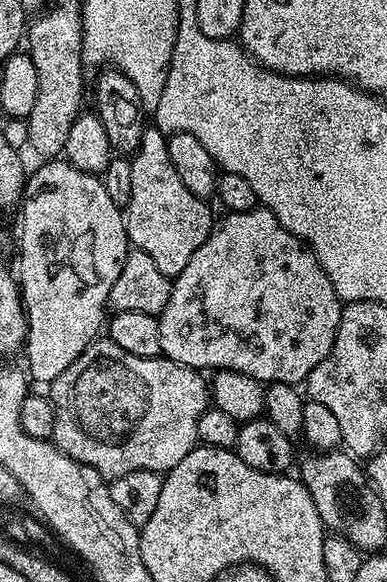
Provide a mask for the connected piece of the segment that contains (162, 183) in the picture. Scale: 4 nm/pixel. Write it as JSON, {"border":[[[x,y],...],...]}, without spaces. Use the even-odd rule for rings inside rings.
{"border":[[[155,124],[145,125],[142,140],[130,161],[130,198],[123,215],[129,243],[135,249],[146,252],[146,256],[154,260],[158,272],[174,280],[182,268],[190,264],[190,256],[202,248],[206,236],[210,236],[214,225],[212,210],[208,207],[209,203],[194,196],[194,192],[182,184],[178,172],[174,172],[167,137]]]}

